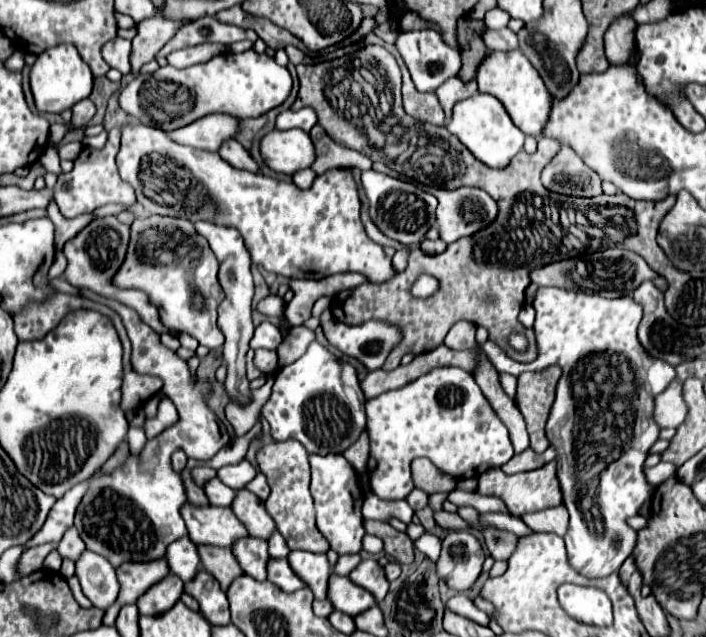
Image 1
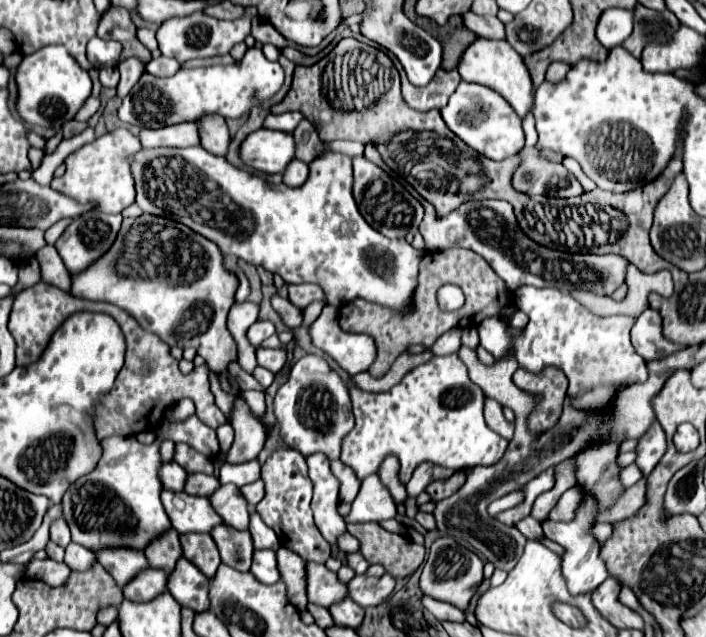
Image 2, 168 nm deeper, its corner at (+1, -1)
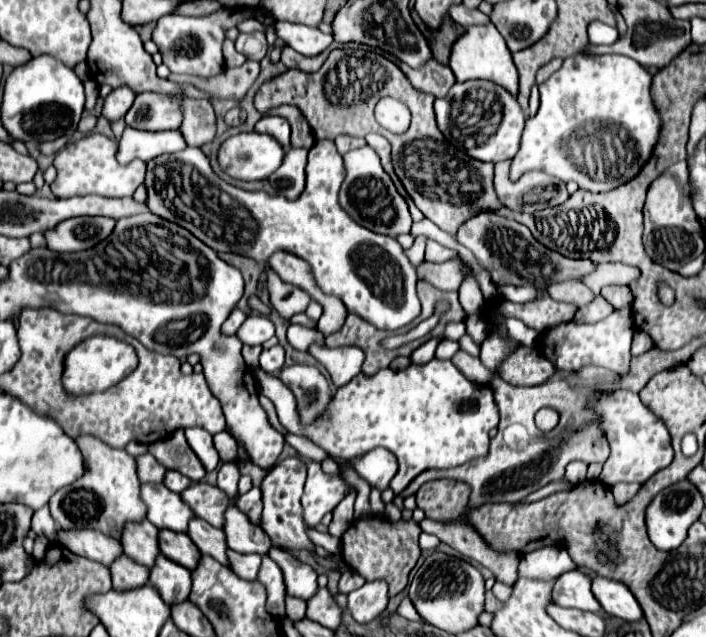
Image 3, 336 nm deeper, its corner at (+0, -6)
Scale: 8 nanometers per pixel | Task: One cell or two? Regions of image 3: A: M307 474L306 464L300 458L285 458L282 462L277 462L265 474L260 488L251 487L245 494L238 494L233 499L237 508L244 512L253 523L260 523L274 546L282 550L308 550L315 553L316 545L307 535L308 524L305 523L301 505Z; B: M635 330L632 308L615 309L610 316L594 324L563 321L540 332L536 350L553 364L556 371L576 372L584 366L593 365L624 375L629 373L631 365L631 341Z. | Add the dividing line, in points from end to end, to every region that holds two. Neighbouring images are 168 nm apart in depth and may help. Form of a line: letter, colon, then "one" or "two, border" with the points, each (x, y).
A: two, border (260, 488), (262, 503), (260, 522)
B: one

